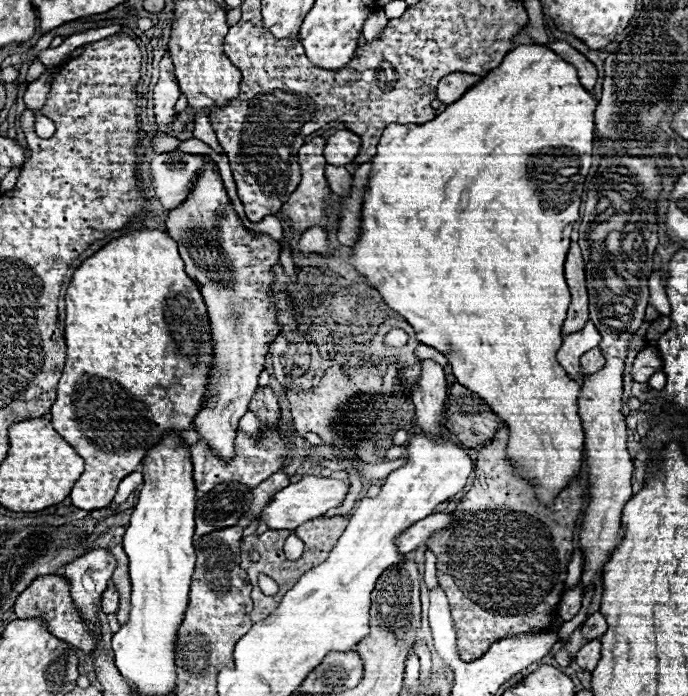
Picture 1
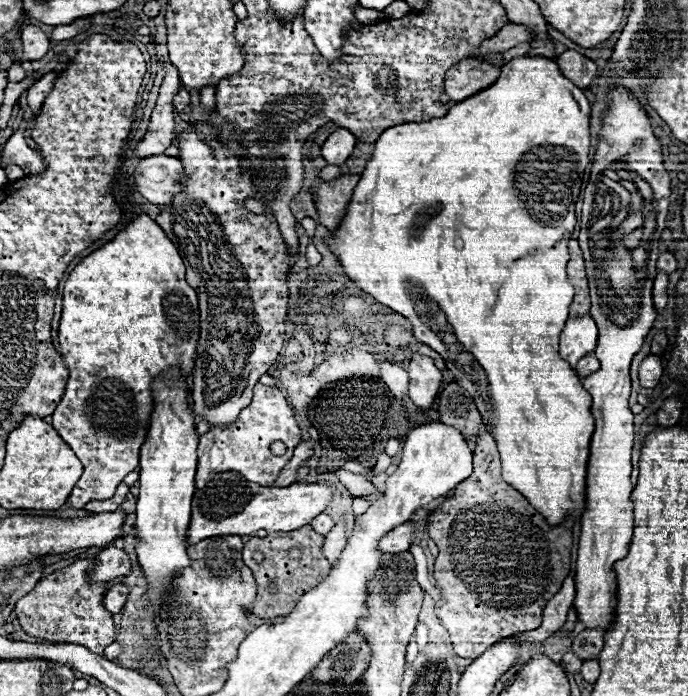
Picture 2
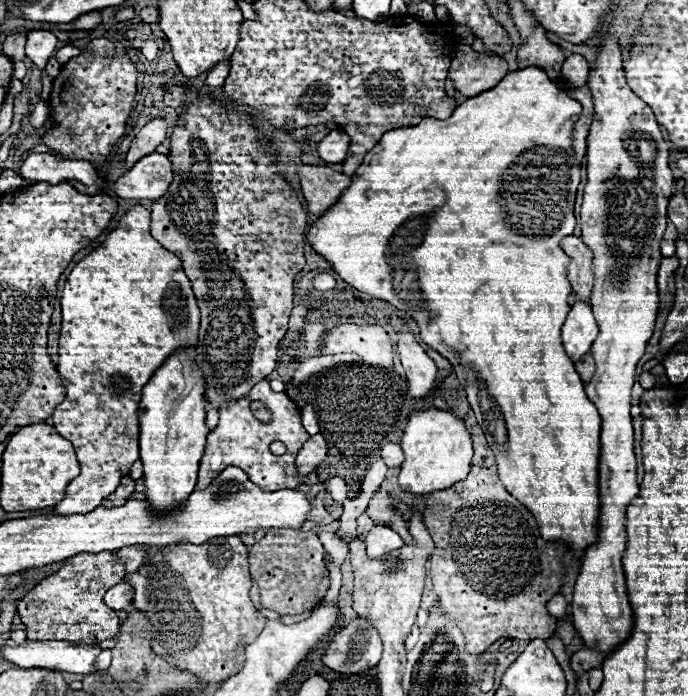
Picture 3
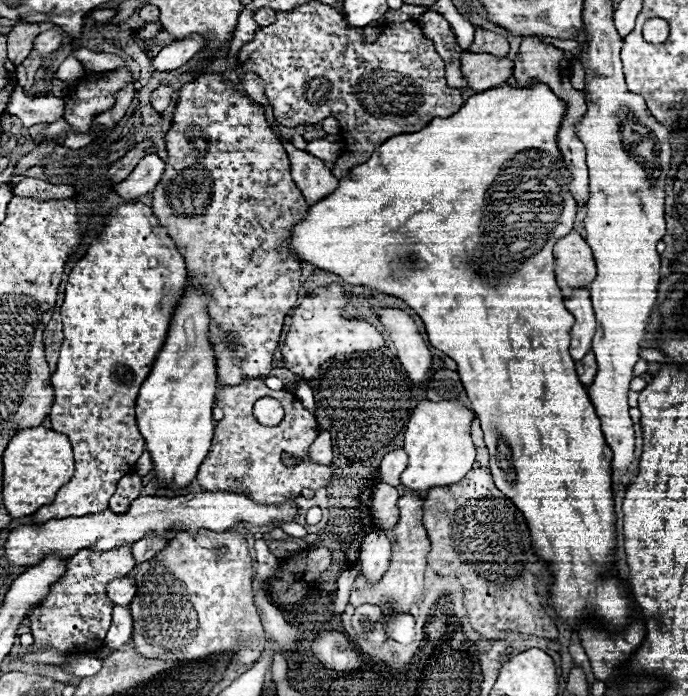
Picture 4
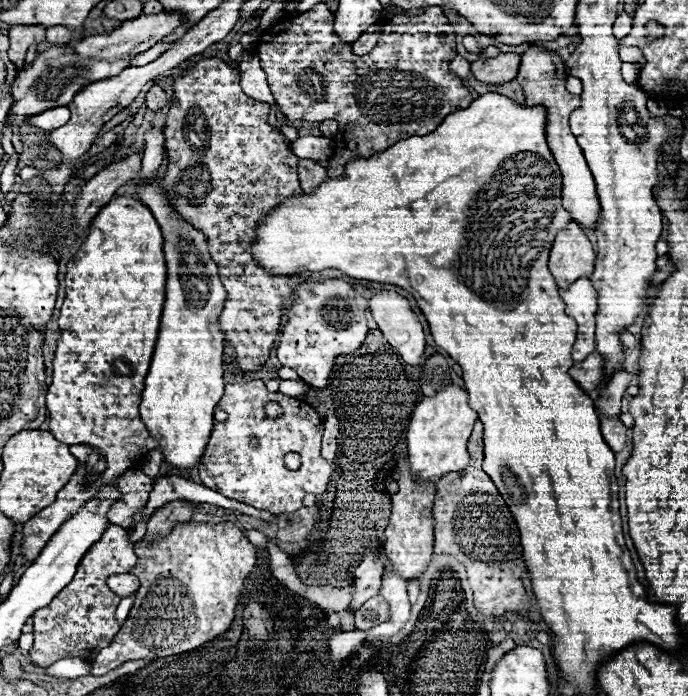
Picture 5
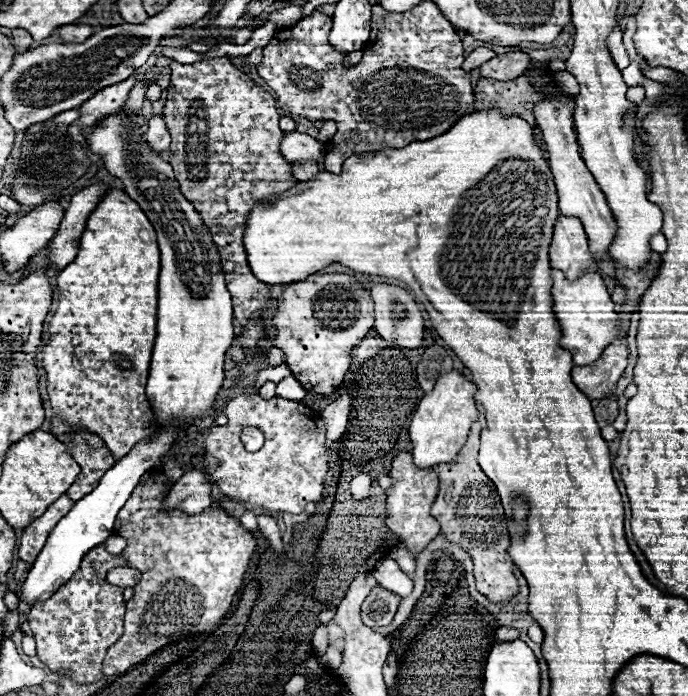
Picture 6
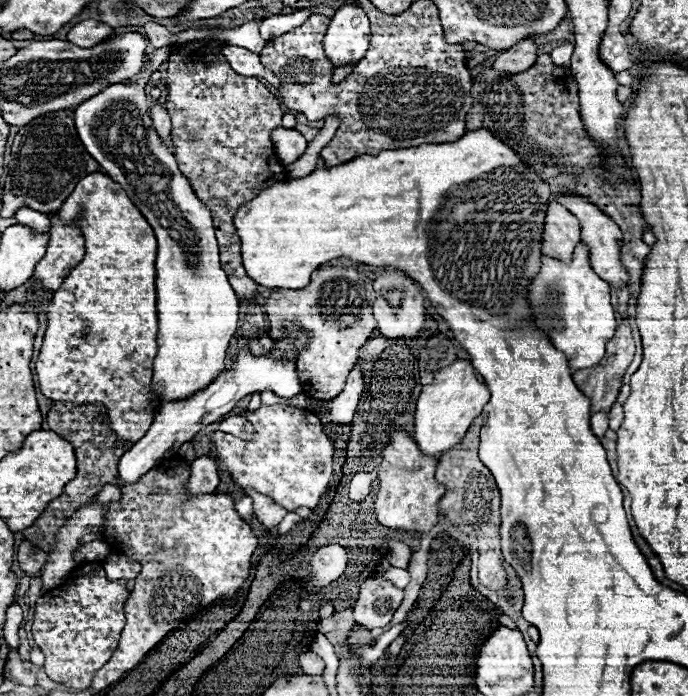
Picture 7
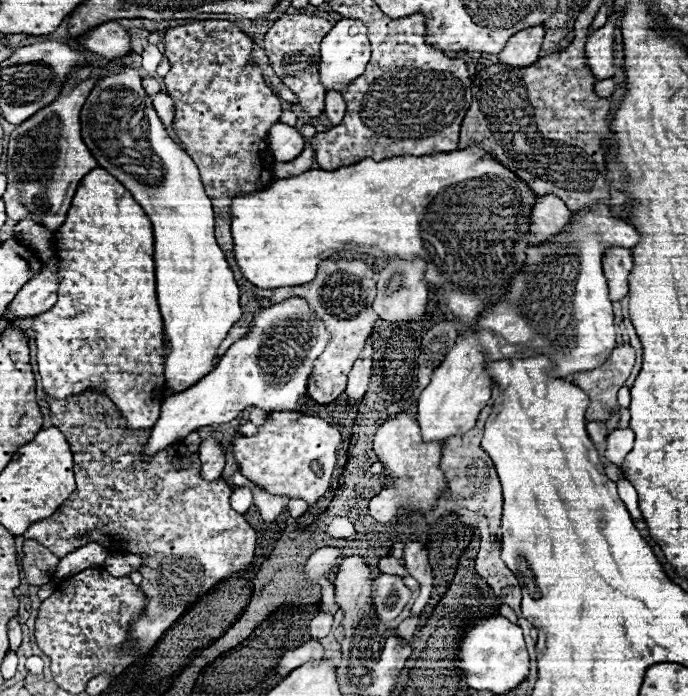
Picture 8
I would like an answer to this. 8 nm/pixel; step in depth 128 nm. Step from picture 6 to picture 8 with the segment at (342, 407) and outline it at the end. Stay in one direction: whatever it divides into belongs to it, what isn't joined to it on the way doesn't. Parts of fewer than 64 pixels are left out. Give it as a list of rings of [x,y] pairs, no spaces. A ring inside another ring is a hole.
[[[368,338],[360,358],[354,362],[354,368],[348,376],[348,388],[344,392],[348,396],[348,406],[354,406],[356,402],[362,400],[370,382],[370,374],[372,374],[372,340]]]

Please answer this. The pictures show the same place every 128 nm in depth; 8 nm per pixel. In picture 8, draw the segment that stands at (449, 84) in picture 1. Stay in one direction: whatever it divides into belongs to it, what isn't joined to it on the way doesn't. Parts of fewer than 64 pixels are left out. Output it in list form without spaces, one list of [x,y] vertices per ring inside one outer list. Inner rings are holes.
[[[534,26],[528,28],[524,32],[514,34],[506,48],[498,54],[500,64],[508,64],[508,66],[528,66],[532,62],[538,60],[540,54],[540,46],[544,40],[544,26]]]

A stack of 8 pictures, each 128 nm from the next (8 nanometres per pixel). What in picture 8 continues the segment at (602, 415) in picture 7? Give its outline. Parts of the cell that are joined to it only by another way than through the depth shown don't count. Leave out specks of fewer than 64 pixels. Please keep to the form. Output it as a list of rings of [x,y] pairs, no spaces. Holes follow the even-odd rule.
[[[594,420],[594,422],[588,422],[588,434],[590,434],[592,440],[598,444],[598,442],[604,442],[604,440],[606,440],[606,436],[608,436],[608,428],[606,428],[604,422]]]

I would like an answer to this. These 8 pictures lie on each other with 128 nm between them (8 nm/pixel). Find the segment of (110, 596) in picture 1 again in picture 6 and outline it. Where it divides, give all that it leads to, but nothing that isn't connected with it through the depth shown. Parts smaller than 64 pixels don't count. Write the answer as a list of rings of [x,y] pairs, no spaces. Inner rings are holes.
[[[130,566],[112,568],[108,572],[106,580],[108,580],[108,584],[118,586],[118,588],[134,588],[138,584],[138,580],[140,580],[140,572],[136,568],[130,568]]]

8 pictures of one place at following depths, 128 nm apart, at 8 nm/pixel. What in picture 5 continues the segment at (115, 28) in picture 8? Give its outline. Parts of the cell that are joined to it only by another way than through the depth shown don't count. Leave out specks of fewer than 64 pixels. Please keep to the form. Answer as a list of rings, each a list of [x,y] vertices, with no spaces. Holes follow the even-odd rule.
[[[52,26],[52,28],[48,28],[46,30],[46,40],[50,42],[50,44],[66,44],[68,40],[70,40],[70,32],[66,30],[66,28],[62,28],[62,26]]]

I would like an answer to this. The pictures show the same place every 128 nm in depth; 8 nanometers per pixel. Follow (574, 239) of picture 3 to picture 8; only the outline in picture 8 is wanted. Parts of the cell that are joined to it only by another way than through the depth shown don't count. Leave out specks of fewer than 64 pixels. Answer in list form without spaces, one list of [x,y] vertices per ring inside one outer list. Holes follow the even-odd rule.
[[[542,196],[536,200],[536,206],[532,210],[530,232],[538,242],[544,242],[552,236],[558,236],[558,232],[564,232],[570,222],[572,212],[558,196]]]

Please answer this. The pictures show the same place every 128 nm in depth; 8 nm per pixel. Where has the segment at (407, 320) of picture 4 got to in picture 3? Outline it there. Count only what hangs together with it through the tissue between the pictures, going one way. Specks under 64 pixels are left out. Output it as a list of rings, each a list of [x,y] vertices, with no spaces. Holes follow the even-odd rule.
[[[404,330],[398,334],[398,354],[402,360],[402,366],[406,370],[408,378],[408,392],[414,398],[422,398],[432,390],[432,384],[436,380],[436,364],[434,360],[424,352],[424,348],[416,342],[414,334]]]

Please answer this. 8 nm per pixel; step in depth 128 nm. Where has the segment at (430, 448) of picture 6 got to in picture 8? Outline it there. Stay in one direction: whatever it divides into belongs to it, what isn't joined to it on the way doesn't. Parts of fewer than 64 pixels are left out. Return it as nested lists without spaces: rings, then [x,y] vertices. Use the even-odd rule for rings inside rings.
[[[596,204],[592,210],[578,210],[572,216],[570,230],[564,230],[558,238],[550,238],[548,242],[540,246],[530,246],[526,250],[528,258],[524,268],[518,276],[514,276],[508,294],[482,312],[478,326],[468,328],[452,350],[446,354],[444,362],[434,370],[430,384],[422,390],[418,398],[418,424],[422,428],[422,438],[426,442],[438,440],[444,442],[450,436],[460,436],[462,432],[468,432],[474,428],[476,418],[484,406],[492,400],[492,388],[494,380],[486,372],[486,358],[484,354],[490,354],[492,360],[504,360],[504,358],[526,358],[534,354],[546,354],[556,362],[554,376],[566,378],[574,372],[584,372],[598,368],[608,360],[612,348],[616,346],[616,330],[614,330],[614,316],[612,316],[612,302],[608,298],[608,284],[602,276],[602,254],[610,244],[618,244],[624,248],[634,248],[636,242],[640,242],[640,234],[626,222],[616,220],[608,206]]]

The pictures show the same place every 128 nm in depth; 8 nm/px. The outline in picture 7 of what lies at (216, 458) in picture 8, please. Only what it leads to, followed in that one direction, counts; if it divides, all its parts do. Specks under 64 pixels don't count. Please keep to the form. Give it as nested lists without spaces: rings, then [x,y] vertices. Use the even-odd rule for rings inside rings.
[[[200,456],[190,464],[190,478],[186,482],[186,490],[192,496],[198,494],[208,494],[218,488],[218,466],[214,458],[210,456]]]

